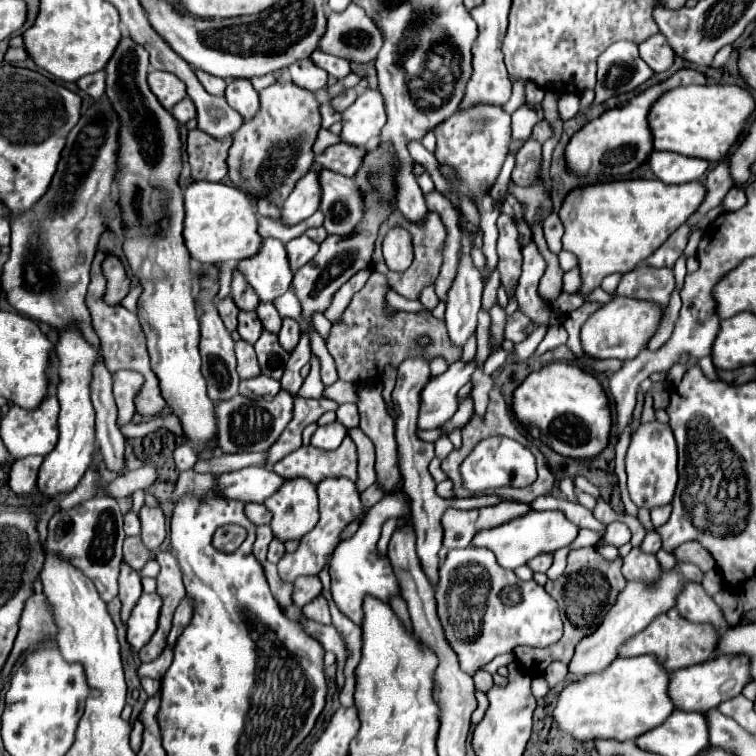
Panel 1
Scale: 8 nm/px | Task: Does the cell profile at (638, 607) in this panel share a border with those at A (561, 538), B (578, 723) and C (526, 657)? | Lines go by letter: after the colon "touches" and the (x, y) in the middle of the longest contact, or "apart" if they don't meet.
A: apart
B: touches (598, 672)
C: touches (598, 624)

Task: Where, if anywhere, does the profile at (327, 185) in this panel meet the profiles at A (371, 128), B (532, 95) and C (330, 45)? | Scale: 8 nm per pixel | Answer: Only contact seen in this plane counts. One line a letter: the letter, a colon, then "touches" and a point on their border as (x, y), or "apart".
A: apart
B: apart
C: apart

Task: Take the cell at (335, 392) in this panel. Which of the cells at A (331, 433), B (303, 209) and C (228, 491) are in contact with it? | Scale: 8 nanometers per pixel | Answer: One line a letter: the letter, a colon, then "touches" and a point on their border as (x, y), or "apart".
A: apart
B: apart
C: apart

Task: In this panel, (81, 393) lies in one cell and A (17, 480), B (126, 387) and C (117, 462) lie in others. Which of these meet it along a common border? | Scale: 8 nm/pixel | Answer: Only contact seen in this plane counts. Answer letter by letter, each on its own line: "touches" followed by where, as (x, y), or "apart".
A: touches (37, 472)
B: apart
C: touches (91, 402)

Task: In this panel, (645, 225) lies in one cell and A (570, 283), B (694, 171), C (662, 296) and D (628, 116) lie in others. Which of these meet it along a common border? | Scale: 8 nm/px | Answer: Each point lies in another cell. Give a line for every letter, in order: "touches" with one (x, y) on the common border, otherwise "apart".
A: touches (580, 279)
B: touches (677, 183)
C: touches (632, 269)
D: touches (611, 177)

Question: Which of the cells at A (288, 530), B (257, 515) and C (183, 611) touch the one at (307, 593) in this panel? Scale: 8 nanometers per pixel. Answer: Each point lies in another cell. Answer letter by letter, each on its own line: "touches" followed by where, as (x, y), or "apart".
A: apart
B: apart
C: apart

